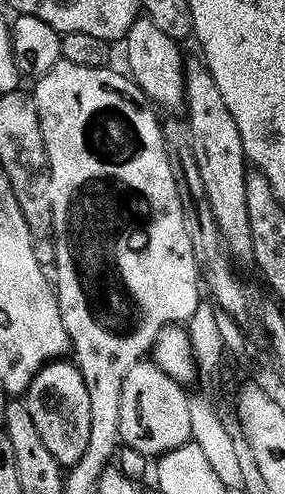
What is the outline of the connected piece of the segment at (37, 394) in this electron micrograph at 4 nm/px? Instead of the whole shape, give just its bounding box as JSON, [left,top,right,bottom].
[25,359,89,467]

